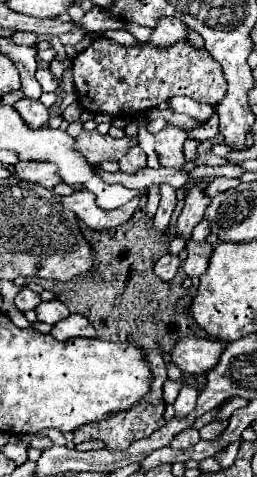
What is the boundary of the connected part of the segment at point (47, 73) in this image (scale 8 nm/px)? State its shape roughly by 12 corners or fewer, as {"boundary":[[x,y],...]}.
{"boundary":[[48,67],[36,71],[44,91],[56,91],[60,81]]}

